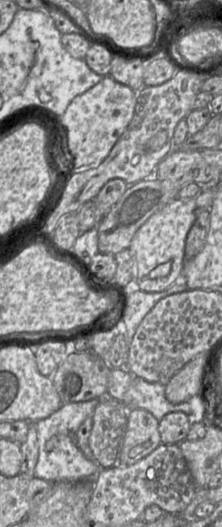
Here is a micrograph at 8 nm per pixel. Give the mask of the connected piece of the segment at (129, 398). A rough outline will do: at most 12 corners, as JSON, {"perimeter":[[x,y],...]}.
{"perimeter":[[132,375],[122,404],[160,421],[171,412],[191,414],[188,402],[172,404],[165,385]]}

